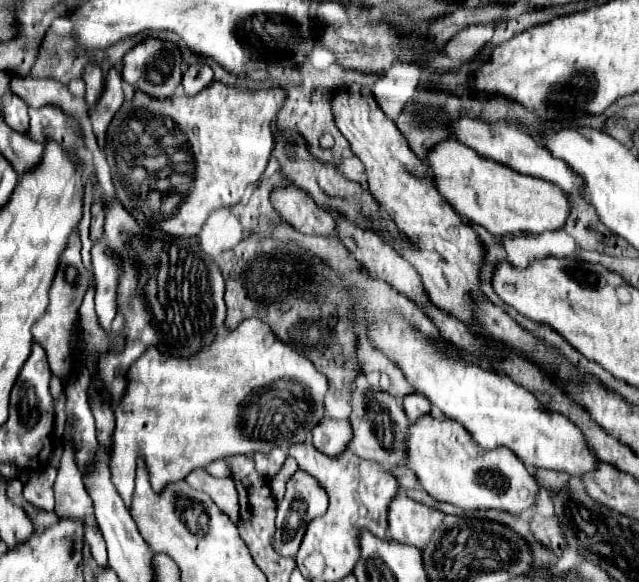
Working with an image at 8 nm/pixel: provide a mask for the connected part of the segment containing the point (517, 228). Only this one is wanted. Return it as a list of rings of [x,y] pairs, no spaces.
[[[455,139],[439,143],[433,151],[429,151],[427,159],[435,175],[435,185],[447,203],[455,207],[463,221],[477,223],[493,235],[559,231],[571,213],[569,199],[557,185],[515,173],[513,169],[485,159],[469,147],[463,147]]]

